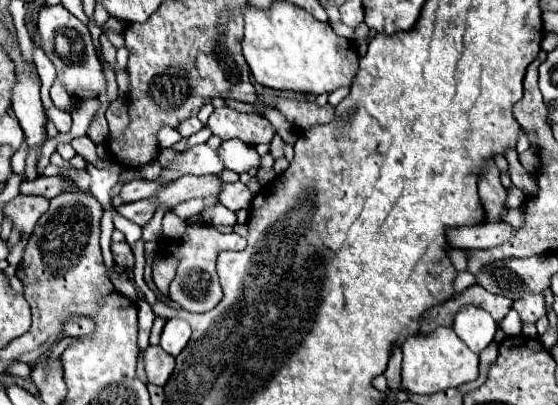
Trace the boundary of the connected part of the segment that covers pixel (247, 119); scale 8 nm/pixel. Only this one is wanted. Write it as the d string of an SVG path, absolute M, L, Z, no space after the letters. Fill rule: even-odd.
M227 105L217 107L209 117L209 127L213 135L221 139L241 139L247 145L271 143L277 129L257 113L239 113Z

